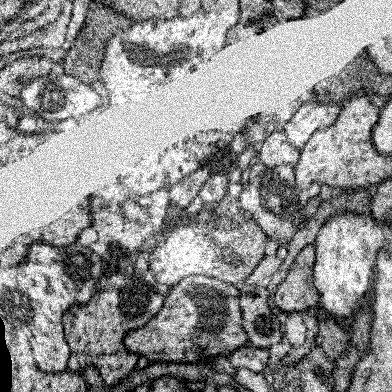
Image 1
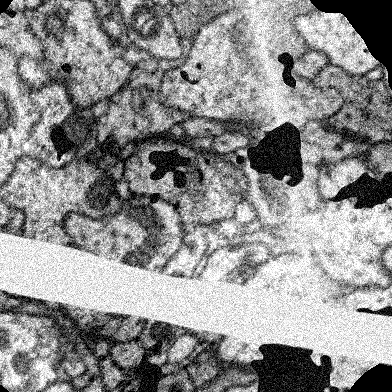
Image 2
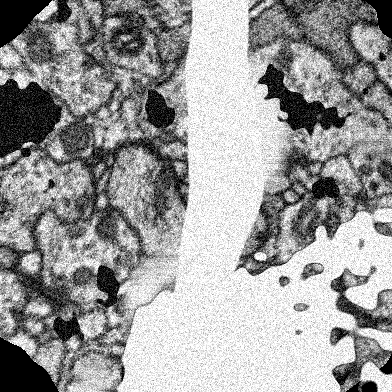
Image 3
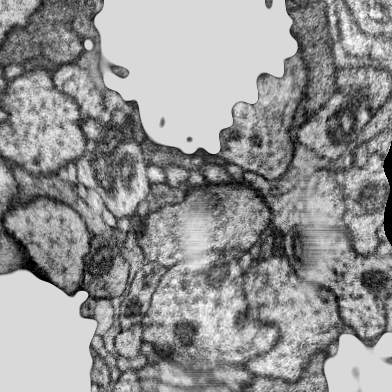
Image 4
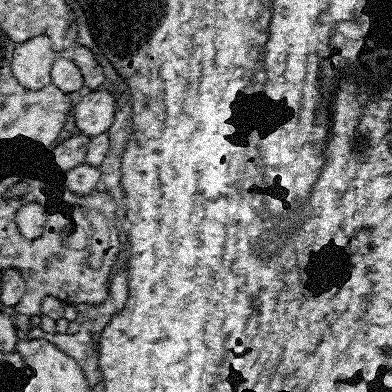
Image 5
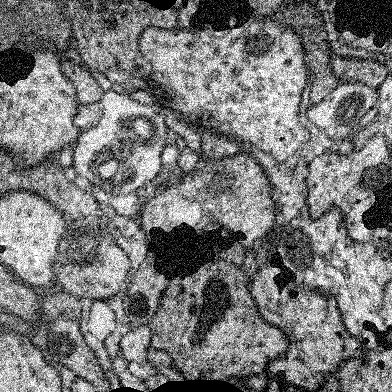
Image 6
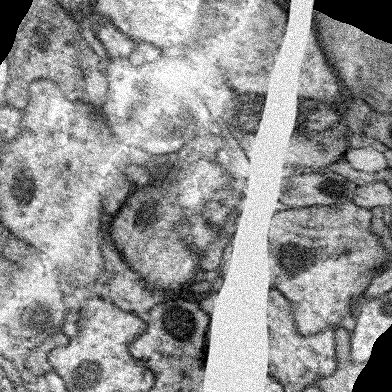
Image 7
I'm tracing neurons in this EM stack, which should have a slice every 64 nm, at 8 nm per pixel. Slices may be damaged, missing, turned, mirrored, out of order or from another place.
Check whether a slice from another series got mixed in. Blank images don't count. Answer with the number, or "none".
5

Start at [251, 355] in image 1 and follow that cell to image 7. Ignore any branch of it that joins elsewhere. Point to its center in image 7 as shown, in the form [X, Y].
[372, 196]

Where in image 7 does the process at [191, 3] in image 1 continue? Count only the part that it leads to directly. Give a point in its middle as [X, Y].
[7, 119]

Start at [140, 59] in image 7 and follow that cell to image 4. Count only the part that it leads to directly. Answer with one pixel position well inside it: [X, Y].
[92, 129]

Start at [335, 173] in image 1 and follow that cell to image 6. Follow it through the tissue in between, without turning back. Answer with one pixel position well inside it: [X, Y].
[31, 106]

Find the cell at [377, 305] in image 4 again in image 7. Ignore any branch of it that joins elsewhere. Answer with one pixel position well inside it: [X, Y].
[173, 345]

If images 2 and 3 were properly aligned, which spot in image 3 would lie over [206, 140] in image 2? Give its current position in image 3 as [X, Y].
[177, 166]

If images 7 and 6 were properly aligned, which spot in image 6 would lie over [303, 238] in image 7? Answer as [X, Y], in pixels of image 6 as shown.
[195, 300]

